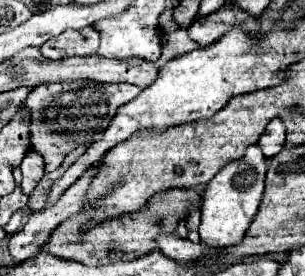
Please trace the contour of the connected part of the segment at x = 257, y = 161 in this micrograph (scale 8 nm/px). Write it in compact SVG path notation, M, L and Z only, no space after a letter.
M250 145L246 155L238 161L228 163L216 177L206 185L202 195L202 223L200 223L200 239L208 247L224 249L240 243L260 207L260 199L264 193L264 175L268 169L268 161L264 159L258 145Z

